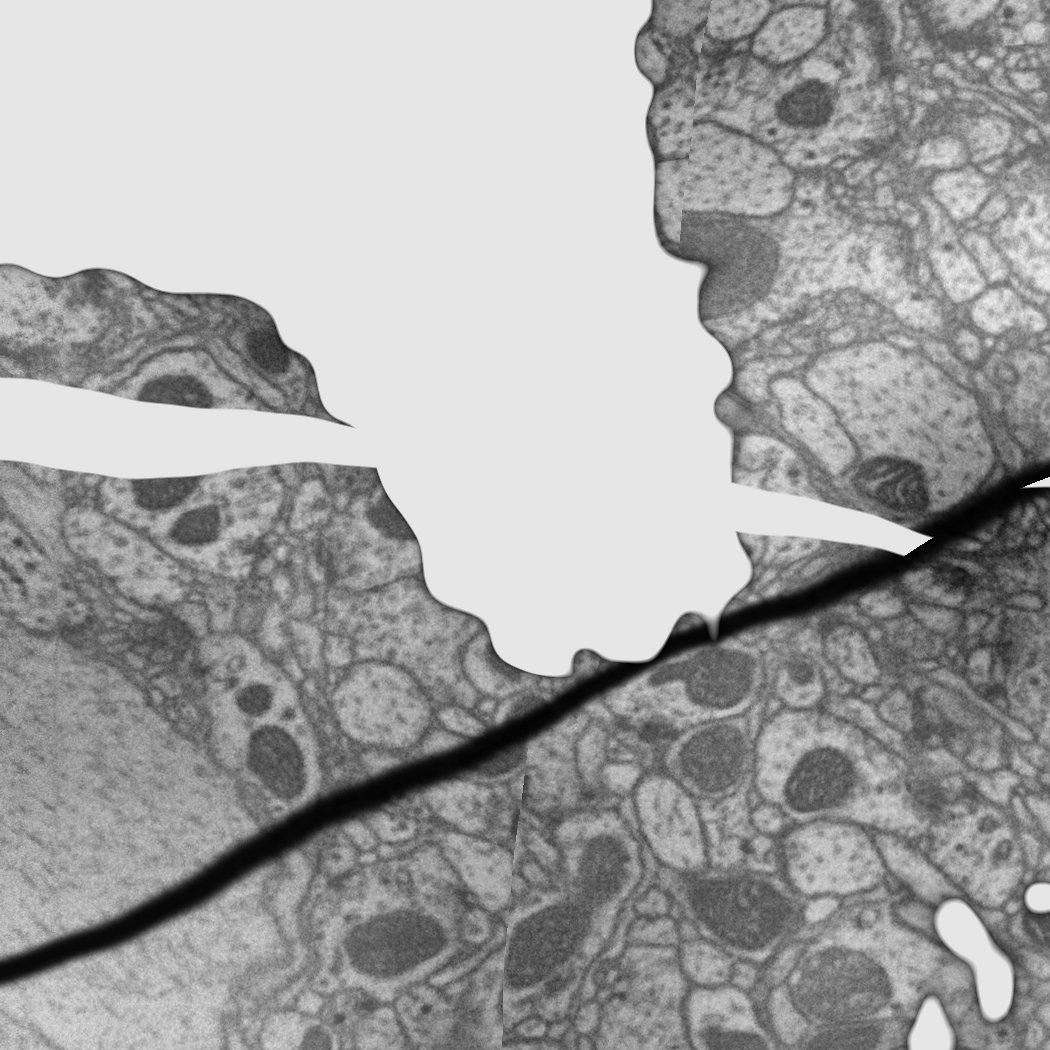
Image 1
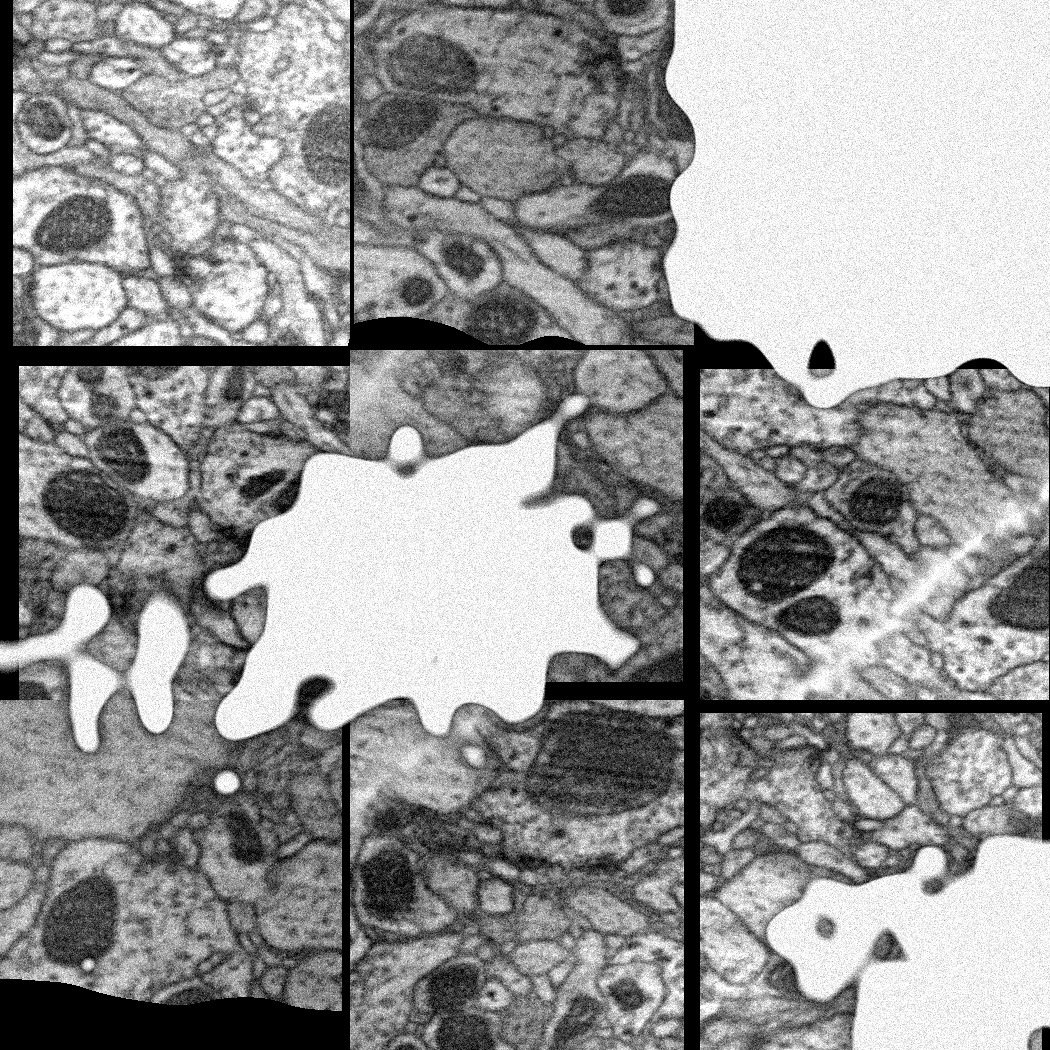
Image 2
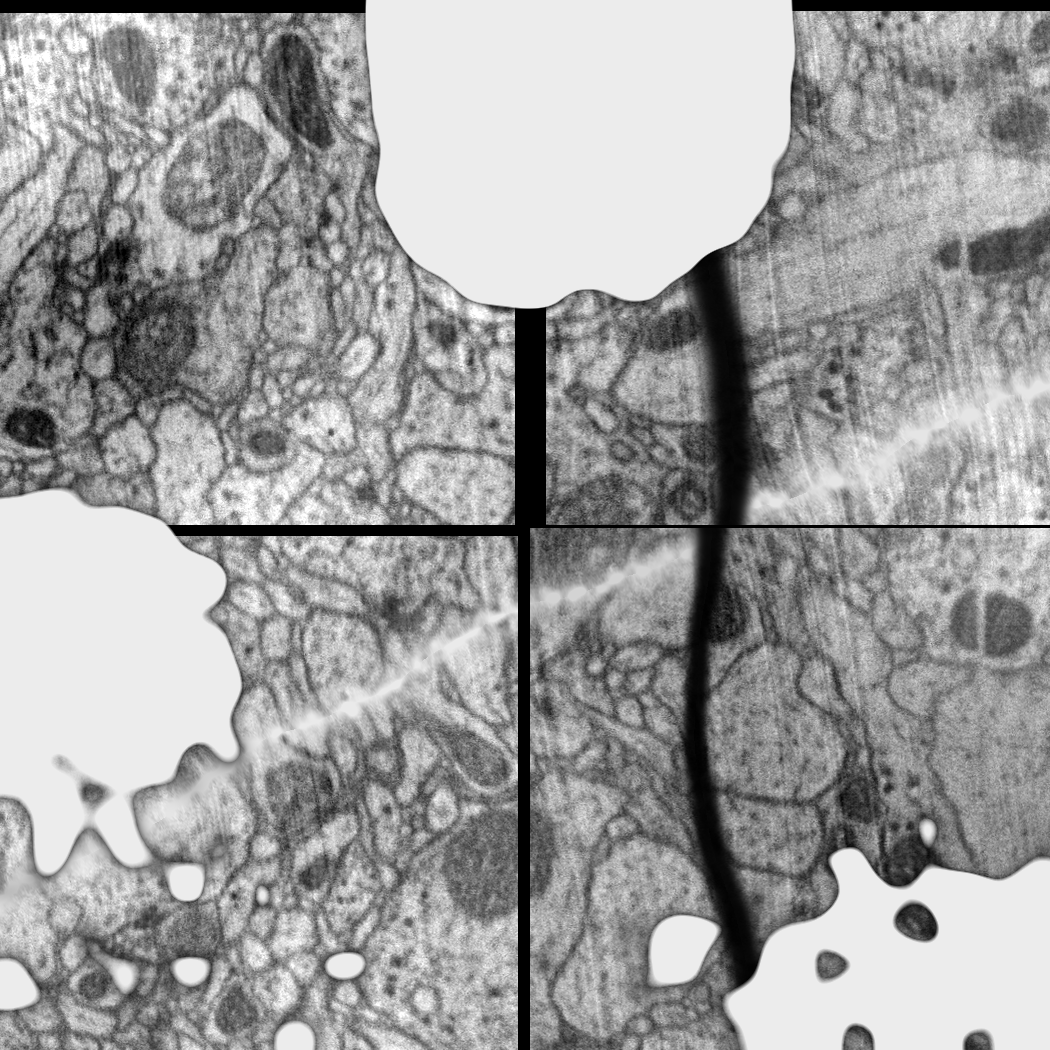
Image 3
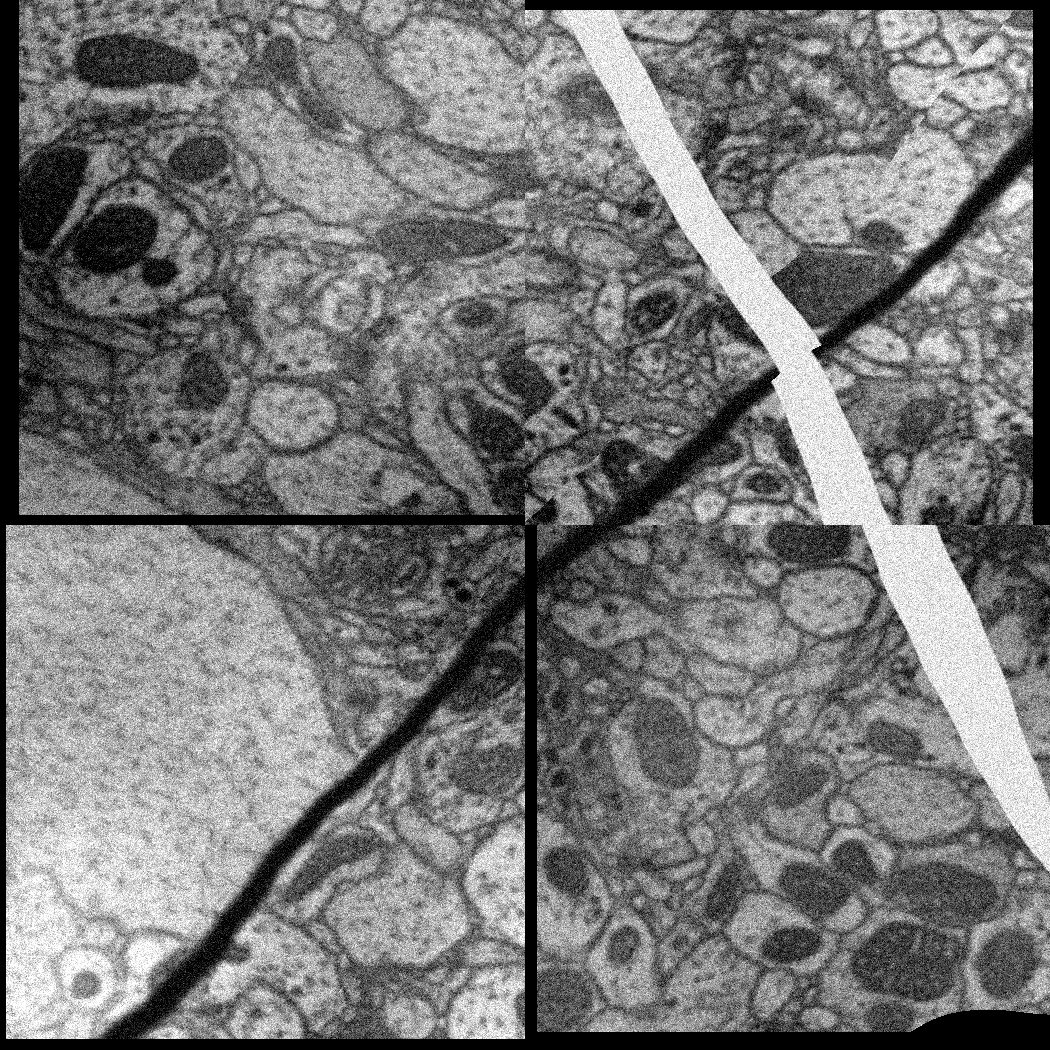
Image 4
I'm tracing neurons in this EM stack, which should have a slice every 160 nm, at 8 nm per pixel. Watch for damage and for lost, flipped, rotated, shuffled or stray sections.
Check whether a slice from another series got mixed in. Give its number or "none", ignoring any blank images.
3

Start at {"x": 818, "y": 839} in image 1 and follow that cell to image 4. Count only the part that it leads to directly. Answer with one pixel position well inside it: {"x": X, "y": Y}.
{"x": 828, "y": 603}

